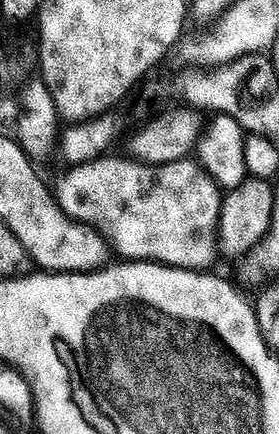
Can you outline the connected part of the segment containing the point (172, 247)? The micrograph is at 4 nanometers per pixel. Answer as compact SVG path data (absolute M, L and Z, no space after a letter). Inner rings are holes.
M104 157L95 159L92 163L80 163L72 166L71 171L59 183L59 191L57 187L57 200L59 208L77 223L84 223L92 230L98 232L107 240L108 244L113 248L116 256L122 257L127 261L150 261L152 263L162 263L165 267L178 267L181 271L197 271L206 272L207 267L214 261L215 255L217 259L217 228L219 226L219 214L223 208L223 199L221 198L221 188L202 166L195 161L184 161L182 163L166 163L164 167L149 167L144 163L132 161L130 158L111 159L112 157Z

